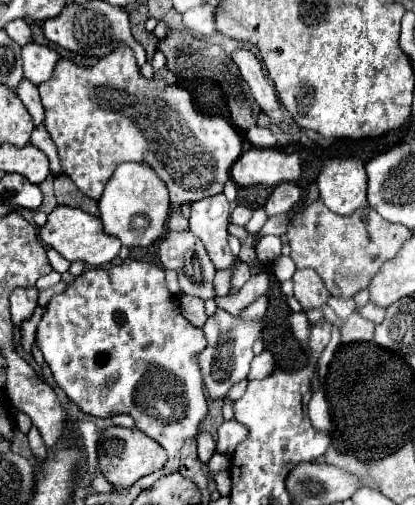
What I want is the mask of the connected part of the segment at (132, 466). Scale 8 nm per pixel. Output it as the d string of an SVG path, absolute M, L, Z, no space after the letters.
M111 426L111 428L103 430L101 432L101 438L99 438L97 452L99 452L99 470L103 472L103 476L115 488L129 488L139 478L143 478L143 476L159 470L167 462L167 452L159 444L155 444L153 438L145 436L137 428Z

